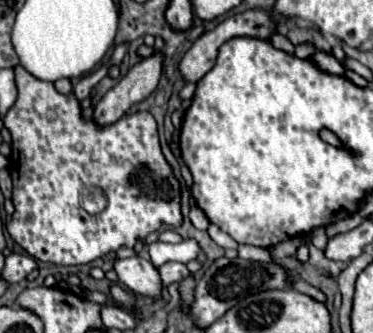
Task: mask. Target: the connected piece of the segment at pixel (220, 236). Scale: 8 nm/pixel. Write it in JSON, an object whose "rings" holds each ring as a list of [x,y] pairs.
{"rings":[[[210,224],[208,226],[208,234],[210,234],[210,238],[218,244],[218,246],[222,246],[222,248],[238,248],[238,244],[226,234],[226,232],[222,232],[218,226],[214,226],[214,224]]]}

